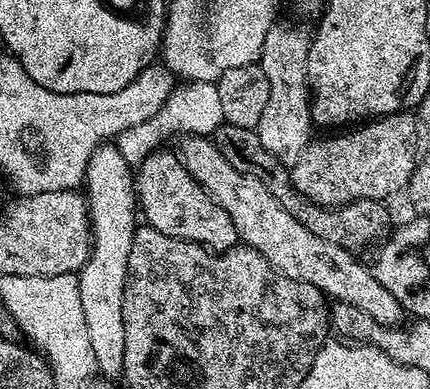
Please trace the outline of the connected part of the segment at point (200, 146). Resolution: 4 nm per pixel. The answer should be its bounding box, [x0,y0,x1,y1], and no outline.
[176,135,404,326]

